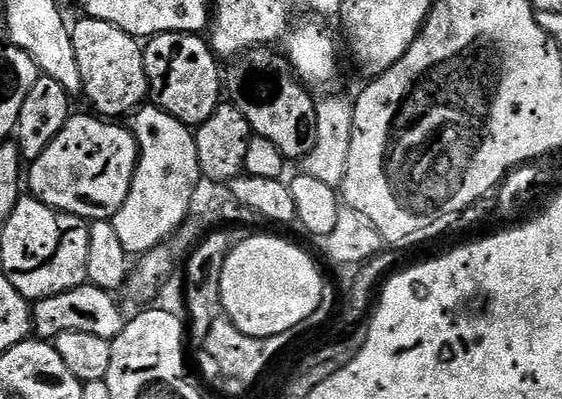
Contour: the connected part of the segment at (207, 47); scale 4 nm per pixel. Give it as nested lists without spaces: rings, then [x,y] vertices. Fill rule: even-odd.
[[[171,32],[154,34],[143,46],[148,101],[190,128],[201,126],[223,101],[223,70],[220,65],[217,67],[219,58],[213,53],[212,45],[203,39],[201,34]]]

